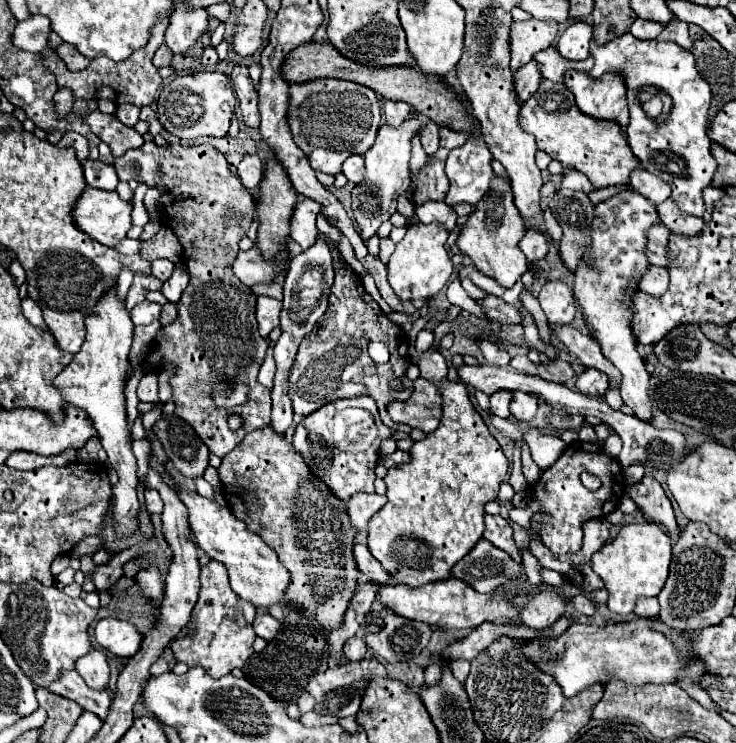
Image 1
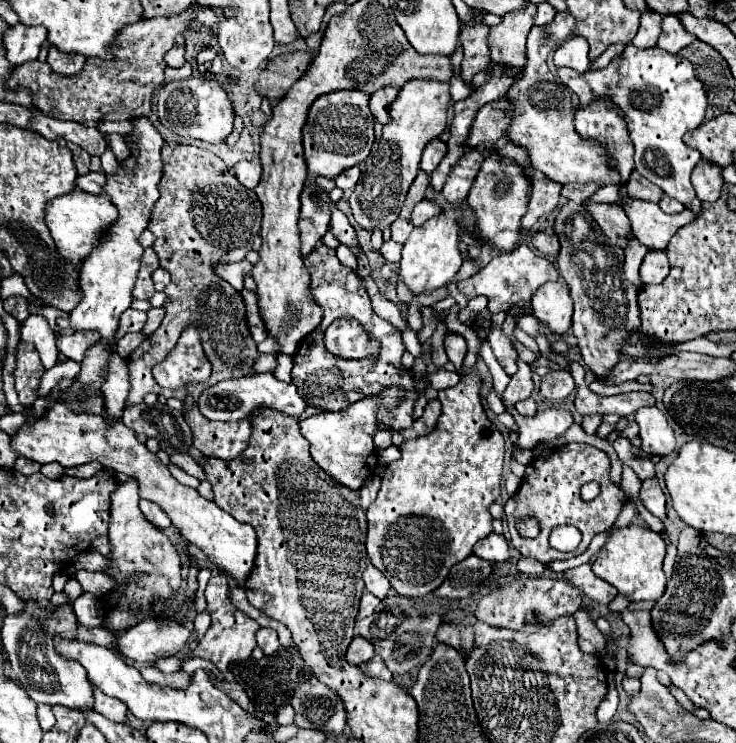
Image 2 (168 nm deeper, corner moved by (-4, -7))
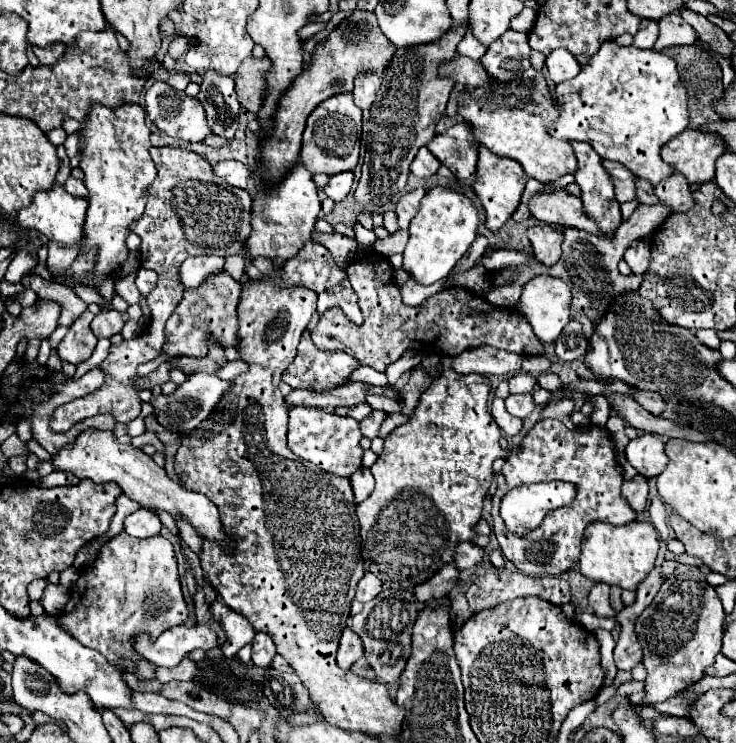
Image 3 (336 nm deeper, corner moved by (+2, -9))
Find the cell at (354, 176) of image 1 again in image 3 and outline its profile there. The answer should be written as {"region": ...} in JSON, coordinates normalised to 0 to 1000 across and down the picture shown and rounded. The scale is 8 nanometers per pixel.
{"region":[[[458,233],[439,252],[439,260],[442,260],[442,265],[447,265],[458,273],[458,271],[466,271],[474,262],[477,249],[480,249],[480,233]]]}

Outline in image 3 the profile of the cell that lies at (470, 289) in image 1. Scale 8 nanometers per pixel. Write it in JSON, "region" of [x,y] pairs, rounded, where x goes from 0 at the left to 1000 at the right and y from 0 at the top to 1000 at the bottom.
{"region":[[[702,502],[692,507],[692,526],[694,529],[721,529],[730,521],[730,507],[719,502]]]}

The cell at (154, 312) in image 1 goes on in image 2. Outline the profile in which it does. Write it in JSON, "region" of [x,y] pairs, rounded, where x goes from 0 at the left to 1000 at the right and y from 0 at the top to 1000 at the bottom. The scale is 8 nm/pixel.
{"region":[[[173,416],[167,424],[164,424],[164,435],[162,435],[162,451],[170,451],[170,448],[189,448],[194,443],[200,432],[200,421],[197,419],[183,419],[183,416]]]}

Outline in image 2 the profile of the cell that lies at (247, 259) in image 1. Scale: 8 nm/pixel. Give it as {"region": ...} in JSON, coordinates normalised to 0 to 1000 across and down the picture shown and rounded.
{"region":[[[325,351],[325,354],[308,354],[308,357],[295,357],[292,365],[298,367],[298,373],[303,373],[308,381],[314,381],[322,392],[330,389],[330,378],[333,370],[344,362],[344,357],[338,351]]]}

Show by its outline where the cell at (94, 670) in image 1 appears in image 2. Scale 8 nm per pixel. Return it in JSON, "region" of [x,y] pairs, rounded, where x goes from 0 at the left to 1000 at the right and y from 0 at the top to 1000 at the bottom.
{"region":[[[126,925],[126,935],[129,935],[129,954],[143,962],[145,968],[156,970],[156,973],[167,973],[170,962],[173,962],[173,949],[167,949],[162,941],[140,935],[140,930],[135,930],[132,925]]]}

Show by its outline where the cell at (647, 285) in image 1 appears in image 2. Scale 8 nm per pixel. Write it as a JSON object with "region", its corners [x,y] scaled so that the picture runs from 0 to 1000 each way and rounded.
{"region":[[[882,338],[871,354],[871,376],[879,384],[895,384],[909,367],[909,351],[904,338]]]}

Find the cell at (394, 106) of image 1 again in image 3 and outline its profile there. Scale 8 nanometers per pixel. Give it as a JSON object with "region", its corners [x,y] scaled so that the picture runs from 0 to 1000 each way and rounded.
{"region":[[[488,98],[482,104],[482,117],[480,117],[480,131],[482,131],[482,141],[493,149],[499,149],[507,136],[510,136],[510,125],[515,120],[515,101],[512,98]]]}

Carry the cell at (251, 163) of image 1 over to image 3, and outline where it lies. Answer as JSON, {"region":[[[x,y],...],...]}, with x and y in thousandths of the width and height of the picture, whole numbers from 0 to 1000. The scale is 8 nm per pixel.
{"region":[[[298,217],[295,222],[289,222],[289,233],[306,241],[311,249],[327,252],[327,254],[336,254],[341,241],[341,230],[325,217]]]}

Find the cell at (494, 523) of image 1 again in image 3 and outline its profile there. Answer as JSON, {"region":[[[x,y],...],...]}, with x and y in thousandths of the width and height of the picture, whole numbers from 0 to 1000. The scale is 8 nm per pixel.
{"region":[[[626,731],[621,734],[621,744],[615,744],[615,760],[621,766],[637,766],[654,758],[659,750],[659,742],[654,736],[645,736],[640,731]]]}

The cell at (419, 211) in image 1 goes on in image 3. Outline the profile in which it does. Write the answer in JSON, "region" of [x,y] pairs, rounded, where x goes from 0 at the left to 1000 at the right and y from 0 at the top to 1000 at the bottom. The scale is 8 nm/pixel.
{"region":[[[561,254],[561,257],[550,260],[550,262],[539,271],[537,287],[539,287],[539,300],[542,300],[545,308],[553,308],[553,306],[556,306],[556,297],[564,292],[575,262],[577,262],[577,254]]]}

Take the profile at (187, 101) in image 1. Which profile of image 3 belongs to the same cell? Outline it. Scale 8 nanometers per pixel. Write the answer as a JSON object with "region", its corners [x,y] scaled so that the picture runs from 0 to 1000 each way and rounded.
{"region":[[[211,109],[200,125],[197,125],[197,149],[202,160],[227,182],[249,187],[249,190],[276,190],[281,182],[287,182],[279,160],[279,149],[273,147],[273,139],[262,131],[254,131],[249,122],[235,120],[232,114],[221,109]]]}

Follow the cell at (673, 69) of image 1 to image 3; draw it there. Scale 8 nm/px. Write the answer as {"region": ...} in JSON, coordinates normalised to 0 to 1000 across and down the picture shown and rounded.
{"region":[[[822,55],[784,104],[765,109],[754,117],[754,128],[762,152],[757,163],[746,171],[746,179],[751,184],[765,190],[795,190],[817,209],[817,214],[846,219],[860,236],[882,244],[885,249],[893,249],[898,241],[914,233],[914,227],[906,219],[901,219],[895,203],[909,187],[933,174],[936,149],[933,122],[923,106],[917,82],[912,77],[890,66],[874,69],[860,61],[844,63],[836,55]]]}

